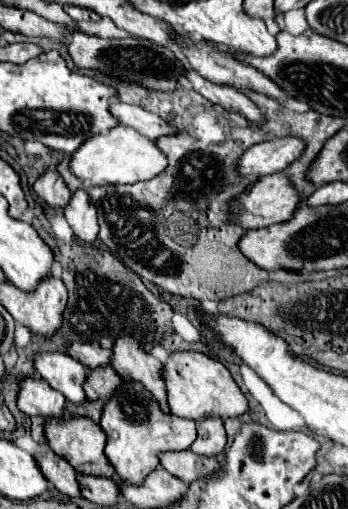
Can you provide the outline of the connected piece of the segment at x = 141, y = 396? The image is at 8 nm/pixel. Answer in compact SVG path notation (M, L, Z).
M123 382L123 386L105 404L101 428L107 434L105 454L109 462L115 466L117 476L127 484L143 484L145 476L149 476L149 472L153 472L159 466L161 452L189 450L193 440L197 438L193 420L165 416L159 410L153 396L137 382Z

